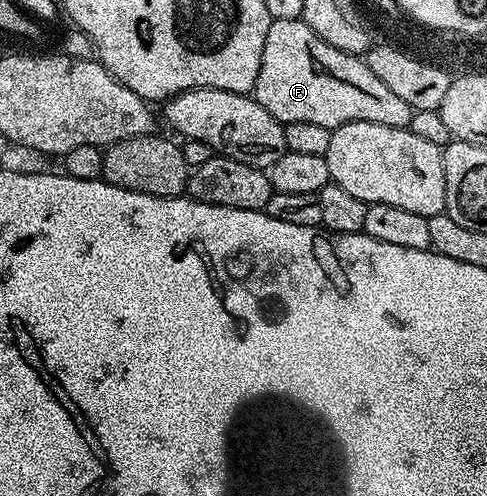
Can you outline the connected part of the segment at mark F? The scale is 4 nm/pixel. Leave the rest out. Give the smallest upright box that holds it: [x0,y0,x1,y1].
[254,19,414,129]

